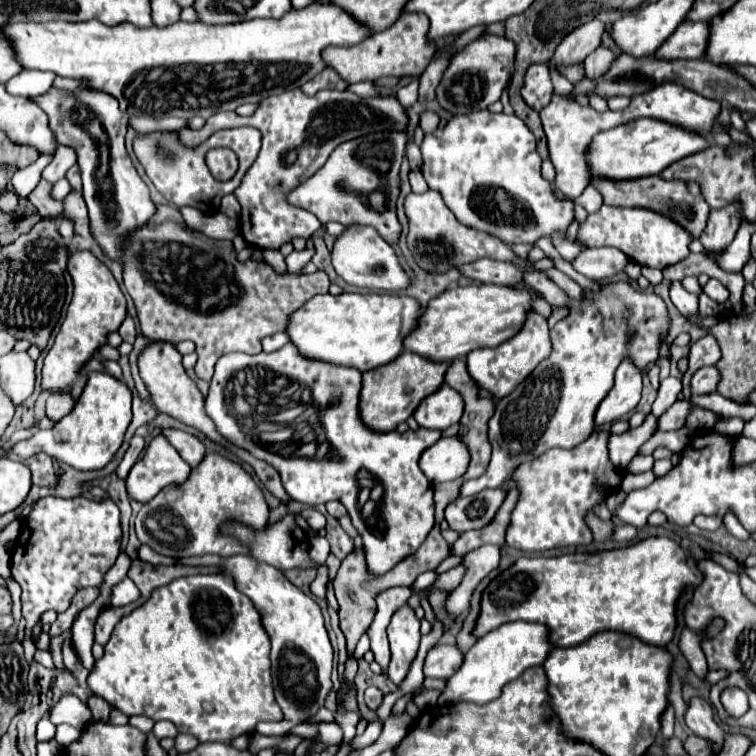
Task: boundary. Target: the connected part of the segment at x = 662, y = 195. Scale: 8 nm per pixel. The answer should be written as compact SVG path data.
M645 176L645 178L621 180L621 182L599 178L599 180L593 182L593 186L603 194L603 202L605 204L641 206L641 208L649 208L649 210L661 212L665 216L671 216L675 222L683 224L695 238L699 238L701 232L705 230L705 224L707 224L707 218L709 218L709 210L711 210L695 182L663 180L661 176Z

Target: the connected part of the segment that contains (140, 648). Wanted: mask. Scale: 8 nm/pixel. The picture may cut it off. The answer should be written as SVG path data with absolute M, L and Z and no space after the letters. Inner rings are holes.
M221 574L179 578L153 592L147 604L135 608L115 626L105 654L95 662L87 682L97 696L105 698L123 714L171 720L181 732L189 732L201 742L229 742L239 734L253 732L259 720L283 718L273 696L269 644L259 612L233 586L233 580Z

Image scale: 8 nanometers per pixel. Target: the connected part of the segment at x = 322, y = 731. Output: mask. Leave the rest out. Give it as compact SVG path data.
M337 724L319 726L319 736L315 740L323 740L327 744L339 744L343 740L343 730Z

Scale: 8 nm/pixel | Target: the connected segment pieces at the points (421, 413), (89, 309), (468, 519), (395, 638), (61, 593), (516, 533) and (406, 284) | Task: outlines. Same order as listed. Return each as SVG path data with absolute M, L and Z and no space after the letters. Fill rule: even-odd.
M443 384L439 390L435 390L431 396L427 396L415 410L415 420L419 426L425 428L449 428L451 424L459 422L463 414L463 398L459 392L447 388Z
M79 250L69 256L67 270L73 280L73 300L67 308L67 318L51 346L51 350L45 356L43 366L43 388L49 390L71 390L75 400L79 398L85 376L77 374L81 366L97 352L101 344L107 342L107 332L117 330L121 322L125 320L125 296L113 278L111 270L95 258L89 250Z
M501 488L483 490L469 498L459 496L445 508L445 520L449 522L449 528L459 534L467 530L483 528L493 520L503 498L505 492Z
M409 604L399 608L395 612L395 616L391 618L391 624L387 628L387 636L389 636L389 644L391 644L391 662L387 668L387 676L395 684L399 684L405 678L405 674L417 654L419 640L421 640L419 626L421 626L421 622Z
M45 496L35 502L31 514L23 522L21 534L11 550L11 574L23 588L21 602L25 630L22 645L30 663L37 649L31 641L31 630L41 614L51 608L57 612L67 610L77 590L87 586L99 588L105 580L103 576L115 564L121 550L119 508L111 498L89 500L77 496L65 500L59 496Z
M595 430L583 444L571 448L571 450L561 450L561 448L551 448L543 452L543 456L537 456L535 460L529 460L527 464L519 464L519 468L513 472L511 480L519 488L519 500L511 512L511 528L507 528L507 538L505 542L517 550L523 552L545 552L551 548L565 548L565 546L587 546L593 542L591 530L585 522L585 514L593 510L597 504L605 500L605 494L615 492L621 488L623 482L623 472L609 460L609 436L611 432L607 430Z
M347 228L333 246L333 268L351 286L381 290L381 292L403 292L411 288L411 278L399 264L395 250L375 232L375 228Z

